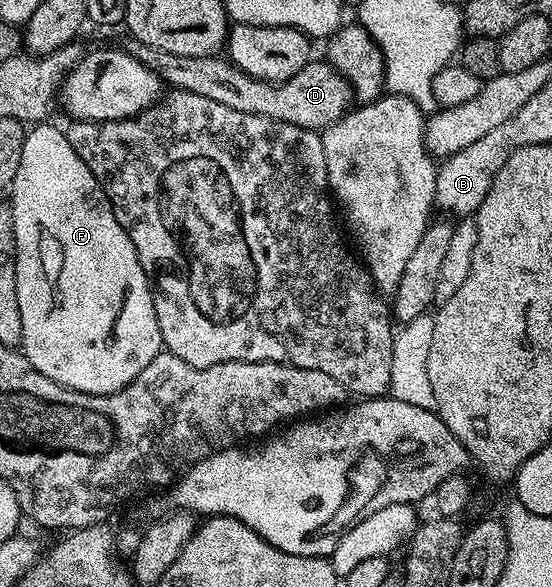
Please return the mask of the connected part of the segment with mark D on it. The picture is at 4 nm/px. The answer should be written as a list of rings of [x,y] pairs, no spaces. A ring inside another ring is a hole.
[[[135,40],[129,43],[126,46],[128,53],[155,70],[169,87],[206,96],[206,100],[226,104],[226,108],[234,108],[234,112],[270,116],[270,120],[323,132],[354,106],[352,86],[327,60],[308,62],[302,72],[294,72],[294,76],[285,82],[267,82],[242,72],[242,68],[224,56],[174,56]]]

